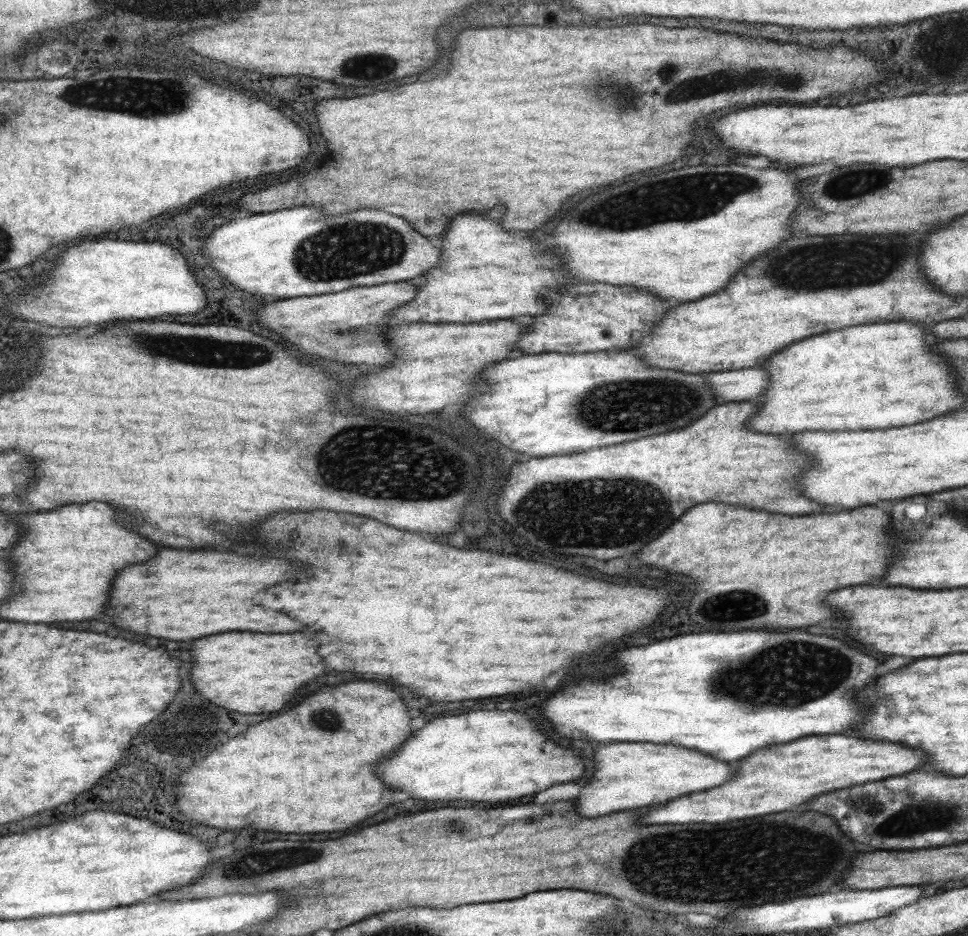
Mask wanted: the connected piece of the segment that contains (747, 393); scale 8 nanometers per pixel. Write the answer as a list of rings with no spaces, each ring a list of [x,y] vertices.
[[[761,367],[709,372],[703,375],[703,379],[709,385],[715,400],[725,403],[755,401],[770,380]]]

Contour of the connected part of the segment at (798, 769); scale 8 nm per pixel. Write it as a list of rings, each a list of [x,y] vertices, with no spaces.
[[[811,736],[795,740],[789,744],[771,746],[753,752],[736,764],[737,776],[721,788],[711,788],[705,794],[679,796],[665,806],[649,810],[641,822],[643,824],[687,824],[687,822],[707,822],[723,824],[727,820],[743,820],[773,812],[783,812],[791,806],[799,806],[809,798],[816,798],[825,792],[841,791],[865,783],[874,783],[891,776],[901,776],[921,766],[927,756],[921,750],[903,748],[891,742],[859,740],[851,736]]]

